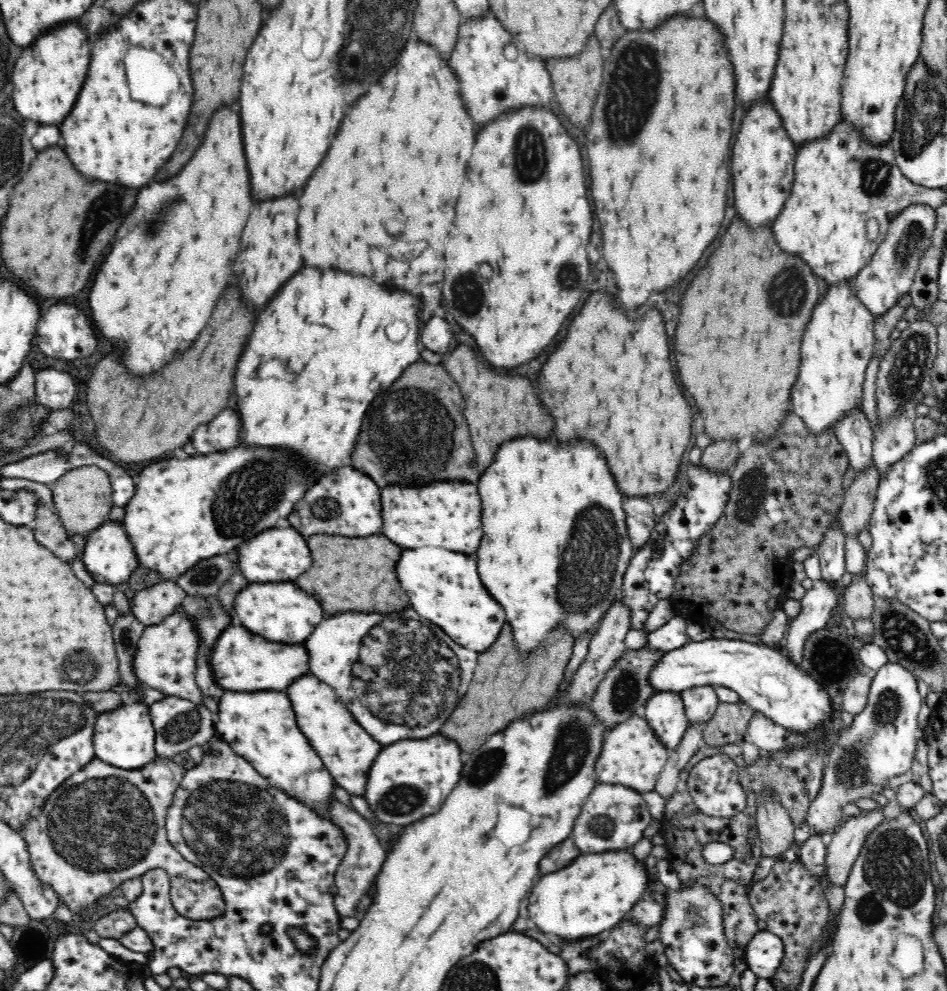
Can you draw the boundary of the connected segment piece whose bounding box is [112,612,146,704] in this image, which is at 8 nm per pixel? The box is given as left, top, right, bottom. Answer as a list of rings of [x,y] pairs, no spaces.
[[[130,612],[130,614],[118,614],[116,624],[112,624],[112,628],[115,651],[119,660],[120,680],[127,690],[124,693],[123,702],[125,704],[144,702],[142,693],[138,693],[138,690],[142,688],[142,683],[138,681],[138,675],[134,673],[132,660],[138,648],[138,640],[146,627]]]

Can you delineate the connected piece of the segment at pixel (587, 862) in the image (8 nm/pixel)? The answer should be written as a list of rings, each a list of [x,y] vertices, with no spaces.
[[[630,851],[582,854],[577,856],[568,868],[540,878],[540,882],[529,892],[527,910],[530,912],[530,920],[544,934],[554,934],[560,940],[584,941],[586,938],[593,938],[602,931],[611,929],[624,920],[625,916],[632,911],[634,904],[642,899],[642,896],[646,896],[651,885],[648,882],[644,863],[639,862]]]

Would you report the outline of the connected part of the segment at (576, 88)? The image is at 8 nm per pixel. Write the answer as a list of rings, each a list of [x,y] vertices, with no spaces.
[[[592,36],[584,48],[584,54],[580,56],[572,56],[572,60],[548,60],[549,73],[551,74],[551,83],[553,86],[553,94],[556,102],[562,108],[562,114],[568,118],[570,124],[574,124],[576,128],[584,128],[590,122],[592,116],[592,108],[597,101],[596,96],[603,82],[604,58],[600,50],[598,40]]]

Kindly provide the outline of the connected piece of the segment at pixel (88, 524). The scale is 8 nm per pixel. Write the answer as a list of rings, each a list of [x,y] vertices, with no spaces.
[[[80,464],[76,469],[70,470],[60,476],[50,489],[52,491],[55,512],[61,518],[61,523],[70,537],[74,536],[74,534],[86,537],[90,532],[94,532],[96,528],[99,528],[99,526],[102,526],[108,520],[108,514],[113,507],[111,495],[113,490],[109,481],[109,474],[105,472],[104,468],[97,465]]]

